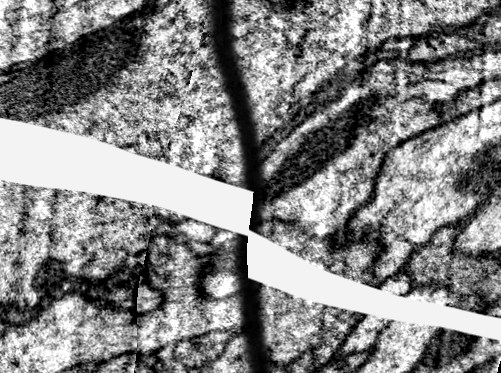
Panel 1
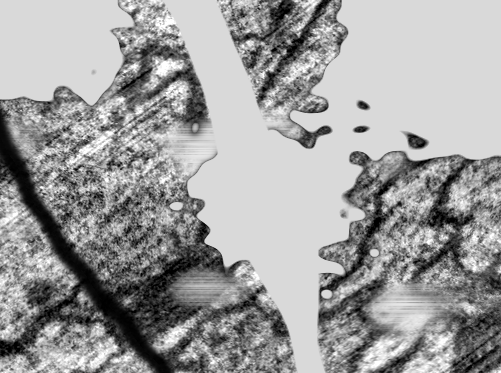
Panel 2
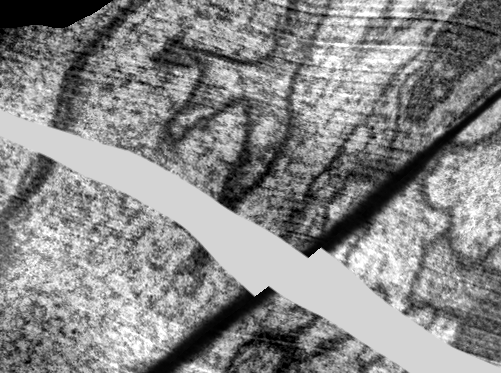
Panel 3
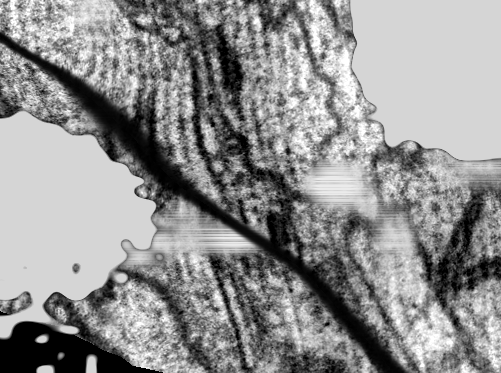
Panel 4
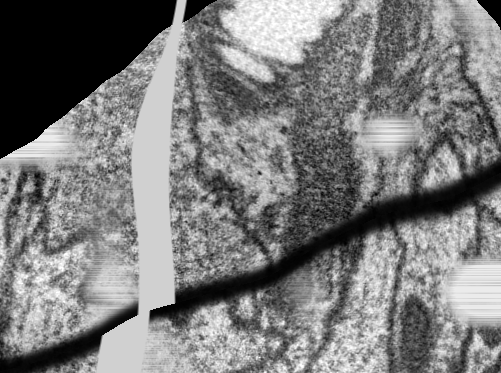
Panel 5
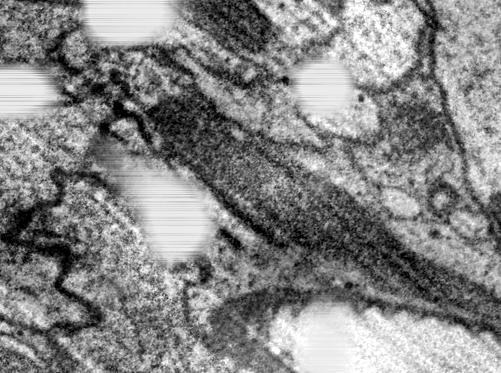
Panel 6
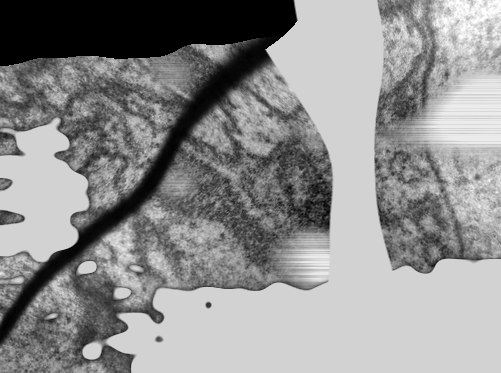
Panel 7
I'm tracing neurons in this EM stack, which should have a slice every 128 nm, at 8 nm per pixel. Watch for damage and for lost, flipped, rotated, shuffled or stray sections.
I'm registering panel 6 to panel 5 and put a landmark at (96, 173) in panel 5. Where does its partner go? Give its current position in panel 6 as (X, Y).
(172, 359)

